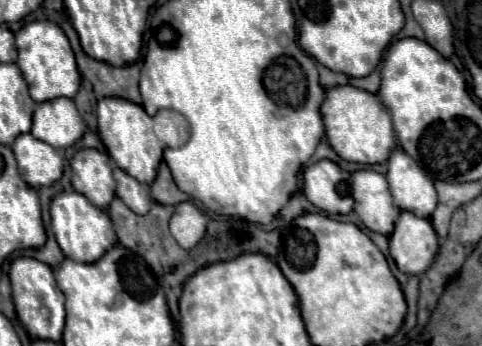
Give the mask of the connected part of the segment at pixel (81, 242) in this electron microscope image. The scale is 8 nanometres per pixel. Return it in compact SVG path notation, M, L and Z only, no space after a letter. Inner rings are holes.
M61 191L51 201L51 221L53 221L53 233L57 237L57 243L65 257L75 259L79 263L95 263L105 251L109 251L115 245L115 231L111 225L109 215L87 201L85 195L77 191Z

